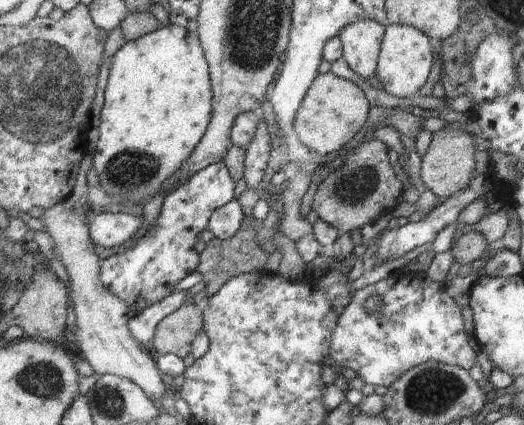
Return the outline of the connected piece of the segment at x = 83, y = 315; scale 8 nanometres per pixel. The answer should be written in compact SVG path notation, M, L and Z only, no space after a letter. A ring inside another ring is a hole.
M79 169L76 185L68 199L45 209L41 217L51 238L55 241L54 257L61 259L71 281L71 300L78 326L77 350L93 368L95 374L117 375L137 385L154 402L169 394L170 387L161 380L161 372L155 359L152 359L142 344L133 338L128 329L129 310L126 302L109 292L99 280L101 260L93 251L88 225L93 216L89 201L87 170Z

